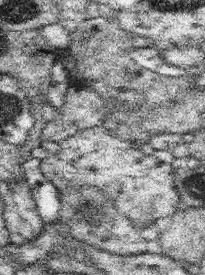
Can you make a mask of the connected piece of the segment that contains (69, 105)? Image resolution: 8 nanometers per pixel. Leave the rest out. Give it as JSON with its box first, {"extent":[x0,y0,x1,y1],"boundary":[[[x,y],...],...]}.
{"extent":[39,84,104,144],"boundary":[[[72,84],[66,86],[63,110],[51,122],[46,122],[39,135],[41,141],[60,144],[84,127],[99,125],[104,116],[104,103],[94,91],[79,89]]]}

